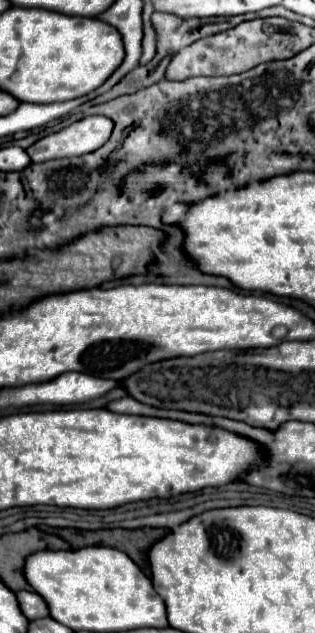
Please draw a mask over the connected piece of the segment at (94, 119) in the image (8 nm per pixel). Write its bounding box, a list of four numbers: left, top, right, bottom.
[26,116,112,162]

